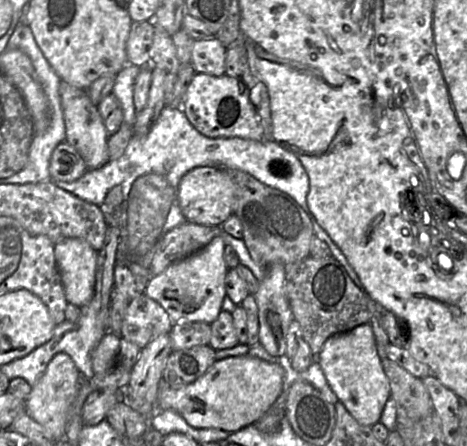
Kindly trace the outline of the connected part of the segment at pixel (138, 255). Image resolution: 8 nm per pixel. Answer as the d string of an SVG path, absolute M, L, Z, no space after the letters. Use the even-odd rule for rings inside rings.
M169 106L161 110L147 134L134 134L121 157L108 161L98 169L87 170L74 182L54 181L54 184L98 207L104 203L113 187L121 187L120 241L116 261L126 265L132 272L140 273L150 269L165 234L186 221L178 201L179 183L187 172L201 166L229 167L246 172L263 184L286 193L302 209L309 210L309 177L291 151L271 138L207 138L191 125L182 109Z

